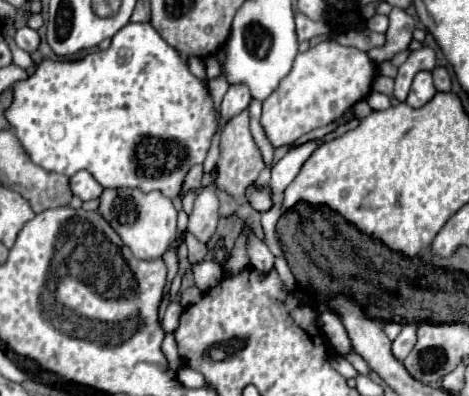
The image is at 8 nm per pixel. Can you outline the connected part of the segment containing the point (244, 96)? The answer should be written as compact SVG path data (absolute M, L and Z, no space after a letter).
M231 85L223 103L221 103L221 115L225 121L233 119L235 115L239 115L241 111L245 111L251 103L251 93L247 89L247 85Z

